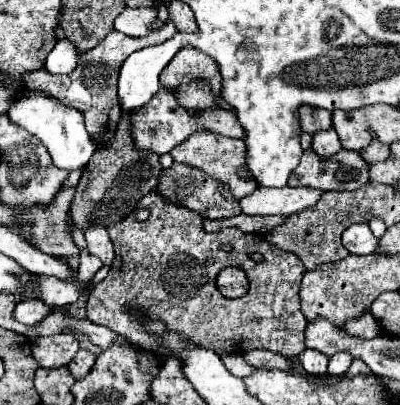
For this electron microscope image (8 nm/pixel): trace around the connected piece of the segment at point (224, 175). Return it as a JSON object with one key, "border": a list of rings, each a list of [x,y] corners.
{"border":[[[199,132],[199,134],[193,134],[191,138],[187,138],[185,142],[181,142],[179,146],[175,146],[169,154],[173,156],[173,160],[195,166],[195,168],[215,176],[219,182],[229,184],[229,188],[231,188],[231,192],[237,200],[245,198],[247,194],[251,194],[257,188],[255,180],[243,180],[237,174],[239,168],[247,168],[245,166],[245,144],[241,140],[233,140],[233,138],[227,138],[227,136],[221,136],[221,134]]]}

